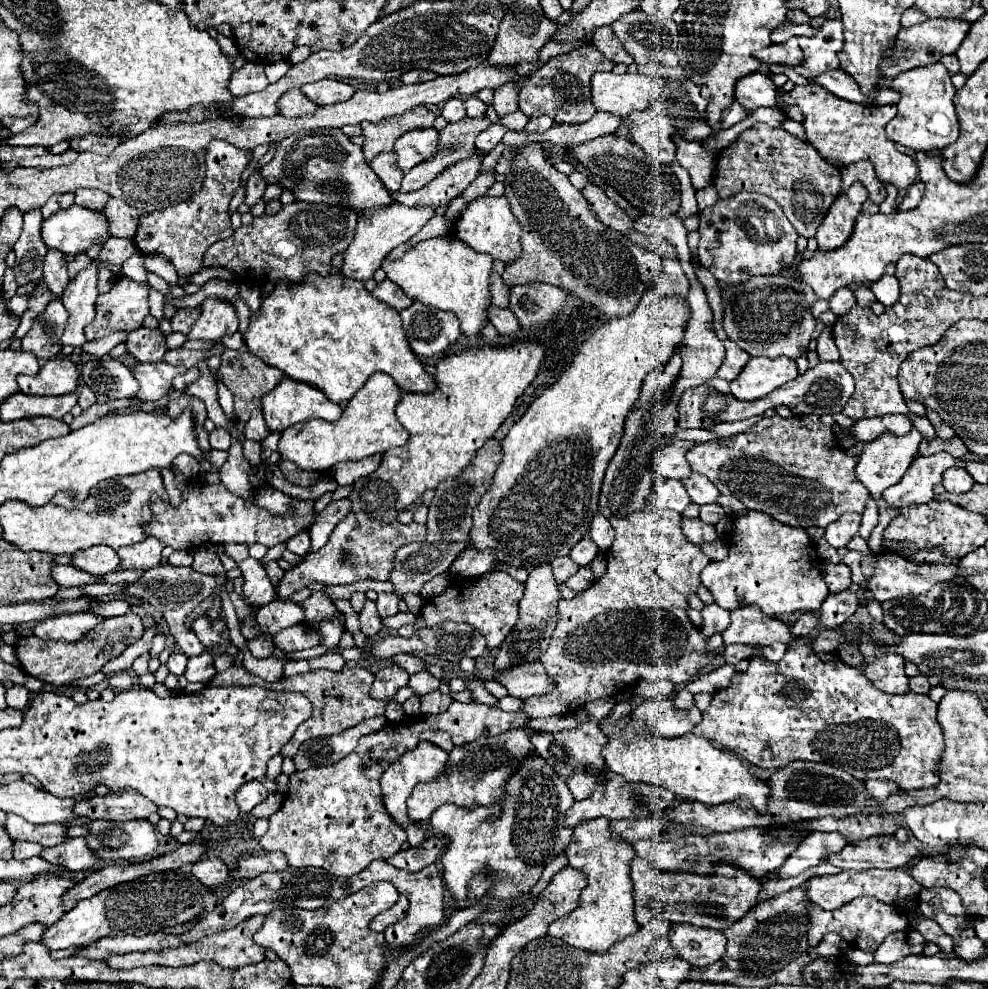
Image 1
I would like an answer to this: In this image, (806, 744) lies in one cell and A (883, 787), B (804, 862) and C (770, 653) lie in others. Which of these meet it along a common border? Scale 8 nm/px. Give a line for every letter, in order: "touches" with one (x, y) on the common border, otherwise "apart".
A: touches (886, 779)
B: apart
C: touches (774, 661)

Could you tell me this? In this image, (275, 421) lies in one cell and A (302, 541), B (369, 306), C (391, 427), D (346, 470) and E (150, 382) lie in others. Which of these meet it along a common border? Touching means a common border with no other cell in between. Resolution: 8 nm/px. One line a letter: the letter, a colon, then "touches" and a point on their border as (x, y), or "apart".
A: apart
B: touches (313, 386)
C: touches (313, 418)
D: apart
E: apart

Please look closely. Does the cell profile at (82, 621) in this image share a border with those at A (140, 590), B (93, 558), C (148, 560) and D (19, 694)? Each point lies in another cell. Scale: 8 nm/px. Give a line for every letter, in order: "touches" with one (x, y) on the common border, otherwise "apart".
A: apart
B: apart
C: apart
D: apart

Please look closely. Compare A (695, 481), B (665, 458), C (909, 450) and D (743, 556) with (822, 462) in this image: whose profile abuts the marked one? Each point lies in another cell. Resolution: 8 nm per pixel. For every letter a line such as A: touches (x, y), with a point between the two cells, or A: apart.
A: touches (709, 480)
B: touches (687, 459)
C: touches (855, 475)
D: touches (777, 519)

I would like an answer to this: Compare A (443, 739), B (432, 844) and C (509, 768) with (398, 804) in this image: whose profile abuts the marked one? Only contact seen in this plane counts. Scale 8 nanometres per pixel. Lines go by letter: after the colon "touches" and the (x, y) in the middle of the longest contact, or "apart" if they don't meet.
A: touches (436, 745)
B: apart
C: touches (412, 792)

